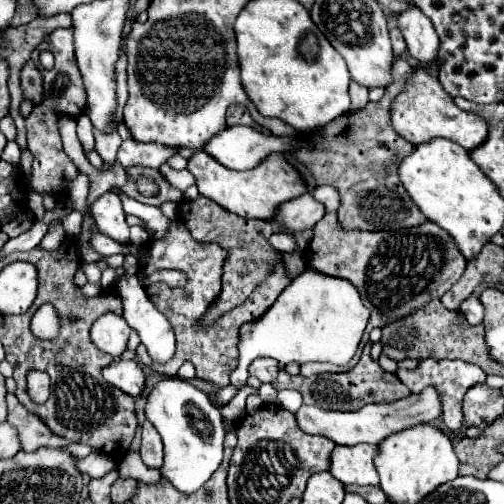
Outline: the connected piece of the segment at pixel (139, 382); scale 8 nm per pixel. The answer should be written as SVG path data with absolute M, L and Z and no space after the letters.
M113 361L101 369L101 375L105 381L109 381L127 395L137 397L143 391L145 373L137 365L137 361Z

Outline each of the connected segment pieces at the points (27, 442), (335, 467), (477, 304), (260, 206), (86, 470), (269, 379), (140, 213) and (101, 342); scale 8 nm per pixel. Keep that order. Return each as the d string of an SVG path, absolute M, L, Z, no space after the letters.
M7 393L7 405L9 405L7 423L11 423L17 429L23 451L35 451L39 447L69 445L69 443L63 443L63 439L59 439L57 435L51 435L51 431L47 431L47 425L37 415L27 413L27 409L17 401L13 393Z
M359 443L353 447L335 445L331 451L329 473L345 485L377 485L379 475L373 465L375 445Z
M471 295L469 299L463 301L461 313L465 315L465 319L467 319L471 325L481 325L481 323L483 323L483 305L481 305L481 301L479 301L475 295Z
M197 151L189 157L187 171L191 171L197 179L197 187L201 195L225 207L231 213L243 215L247 219L271 219L277 205L289 199L295 199L305 193L305 183L299 173L285 161L281 153L267 155L257 167L247 171L231 171L223 167L217 159L213 159L205 151Z
M91 453L83 459L79 459L77 465L79 465L77 469L83 475L89 475L89 477L103 477L105 473L115 469L115 461L109 455L103 455L103 453Z
M255 359L249 367L249 375L255 375L261 383L273 383L277 379L279 365L275 359Z
M119 191L117 195L119 195L121 203L123 203L125 213L135 215L135 217L139 217L139 219L145 221L147 231L149 231L149 239L157 239L157 237L163 237L163 235L165 235L165 231L167 231L167 223L171 223L171 221L167 221L167 217L161 215L159 207L143 205L143 203L139 203L139 201L127 197L123 191Z
M107 311L91 325L91 341L97 349L113 355L113 359L119 359L119 355L127 349L129 331L131 329L121 315Z

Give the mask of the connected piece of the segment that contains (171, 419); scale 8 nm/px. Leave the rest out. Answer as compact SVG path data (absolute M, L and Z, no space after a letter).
M163 377L159 383L155 383L147 397L145 415L163 437L163 477L167 477L183 493L197 491L213 475L223 459L225 429L219 409L213 407L209 397L189 381L181 381L179 377Z

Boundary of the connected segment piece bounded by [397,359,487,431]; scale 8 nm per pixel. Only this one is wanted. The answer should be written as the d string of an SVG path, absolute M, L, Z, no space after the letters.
M421 359L419 367L409 371L409 369L399 369L397 377L411 389L411 393L419 393L423 387L427 385L435 385L439 387L439 393L443 395L443 421L451 431L463 429L465 425L465 417L463 417L463 395L467 393L469 387L485 381L485 371L473 363L465 363L465 361L435 361L435 359Z

